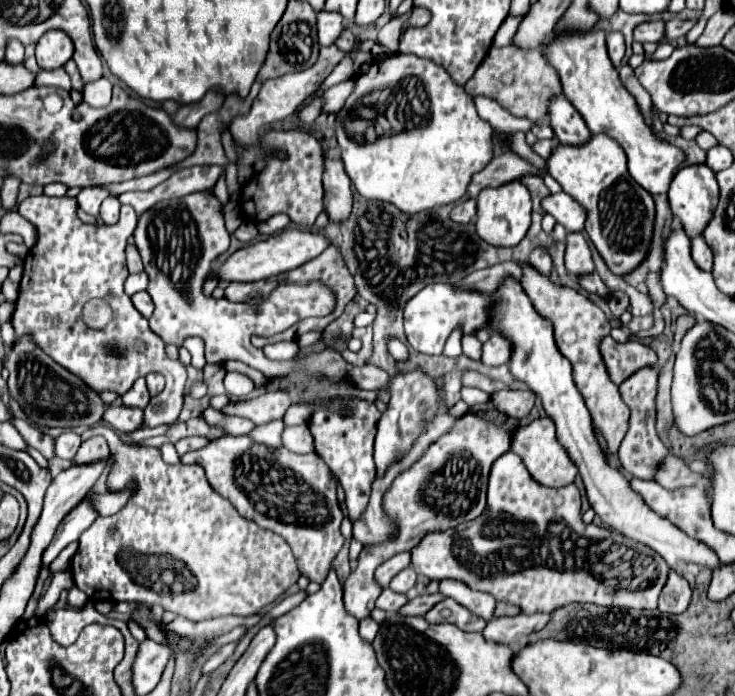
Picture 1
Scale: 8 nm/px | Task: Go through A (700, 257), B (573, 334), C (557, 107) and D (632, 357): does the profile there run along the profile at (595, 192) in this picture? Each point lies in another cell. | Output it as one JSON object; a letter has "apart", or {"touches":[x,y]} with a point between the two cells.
{"A":"apart","B":"apart","C":{"touches":[576,144]},"D":"apart"}

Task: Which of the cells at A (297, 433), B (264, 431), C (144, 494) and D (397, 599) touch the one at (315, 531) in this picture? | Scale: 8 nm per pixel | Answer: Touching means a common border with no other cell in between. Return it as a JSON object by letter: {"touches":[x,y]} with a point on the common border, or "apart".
{"A":{"touches":[296,452]},"B":{"touches":[263,444]},"C":{"touches":[244,516]},"D":"apart"}

